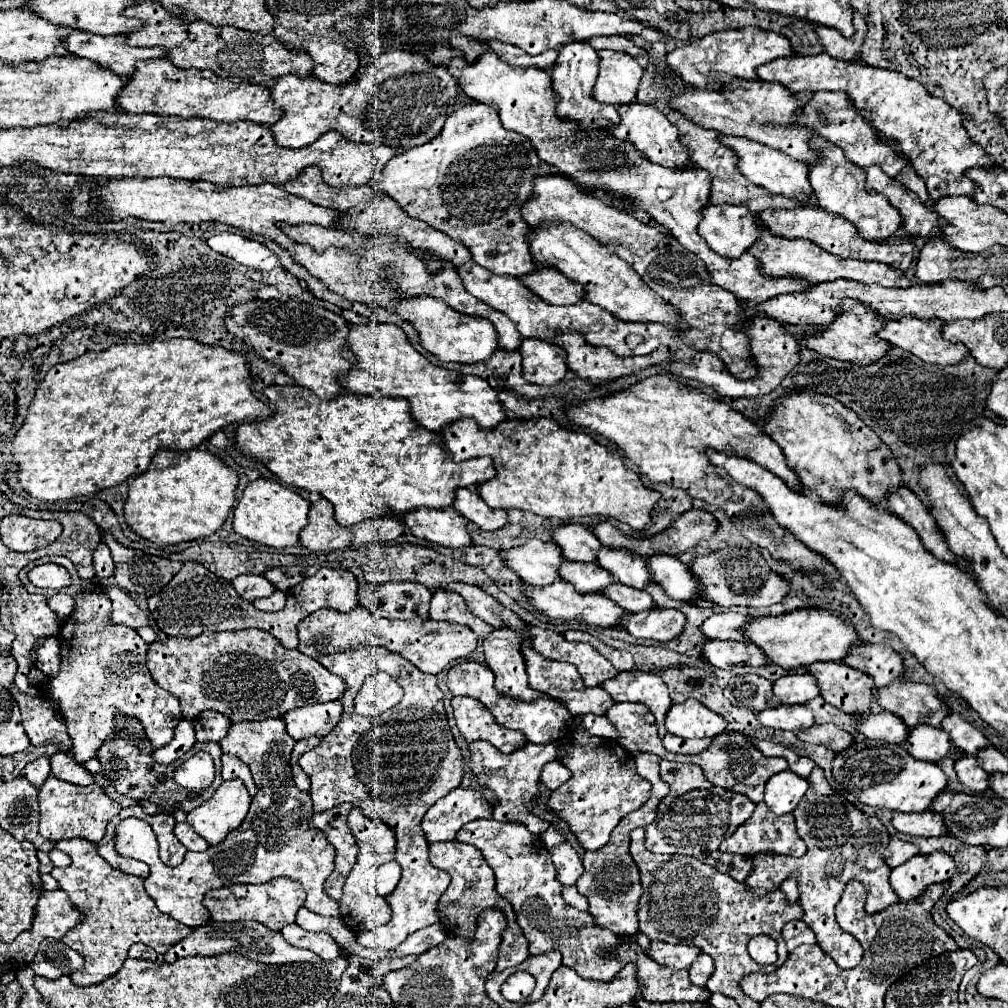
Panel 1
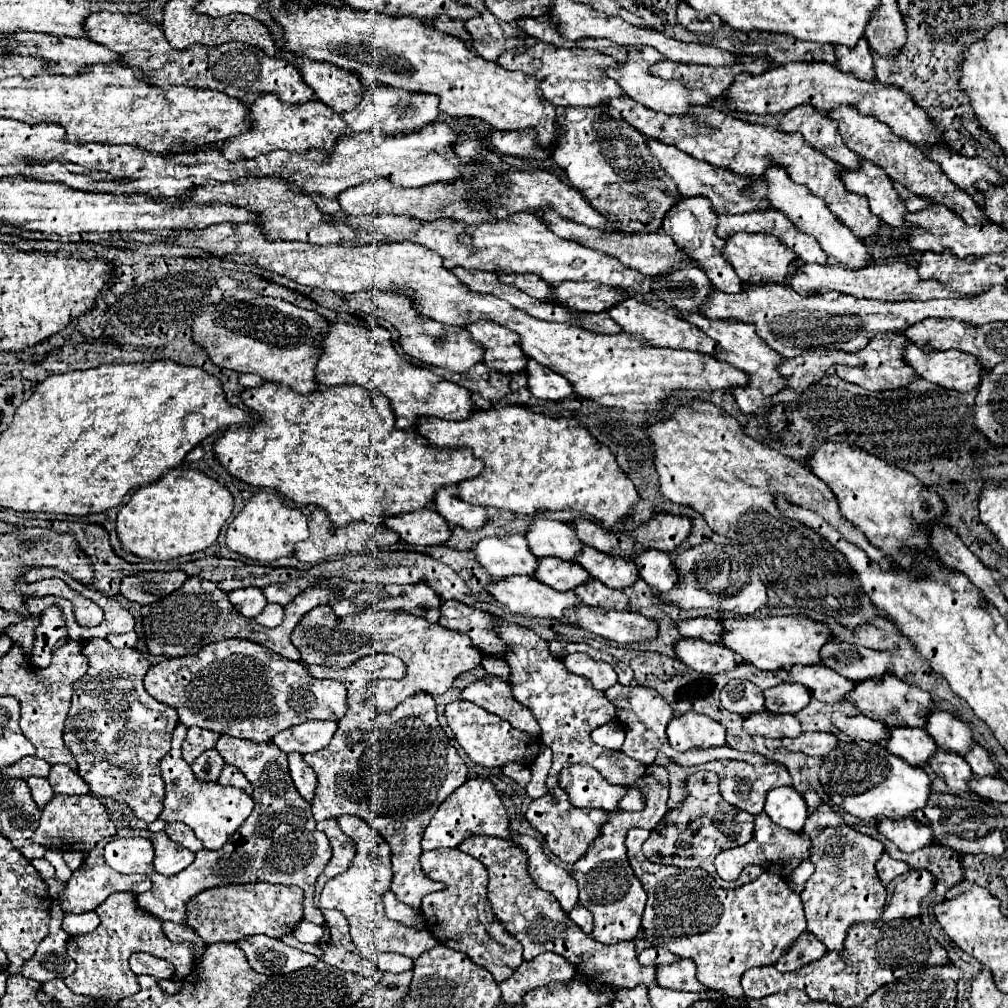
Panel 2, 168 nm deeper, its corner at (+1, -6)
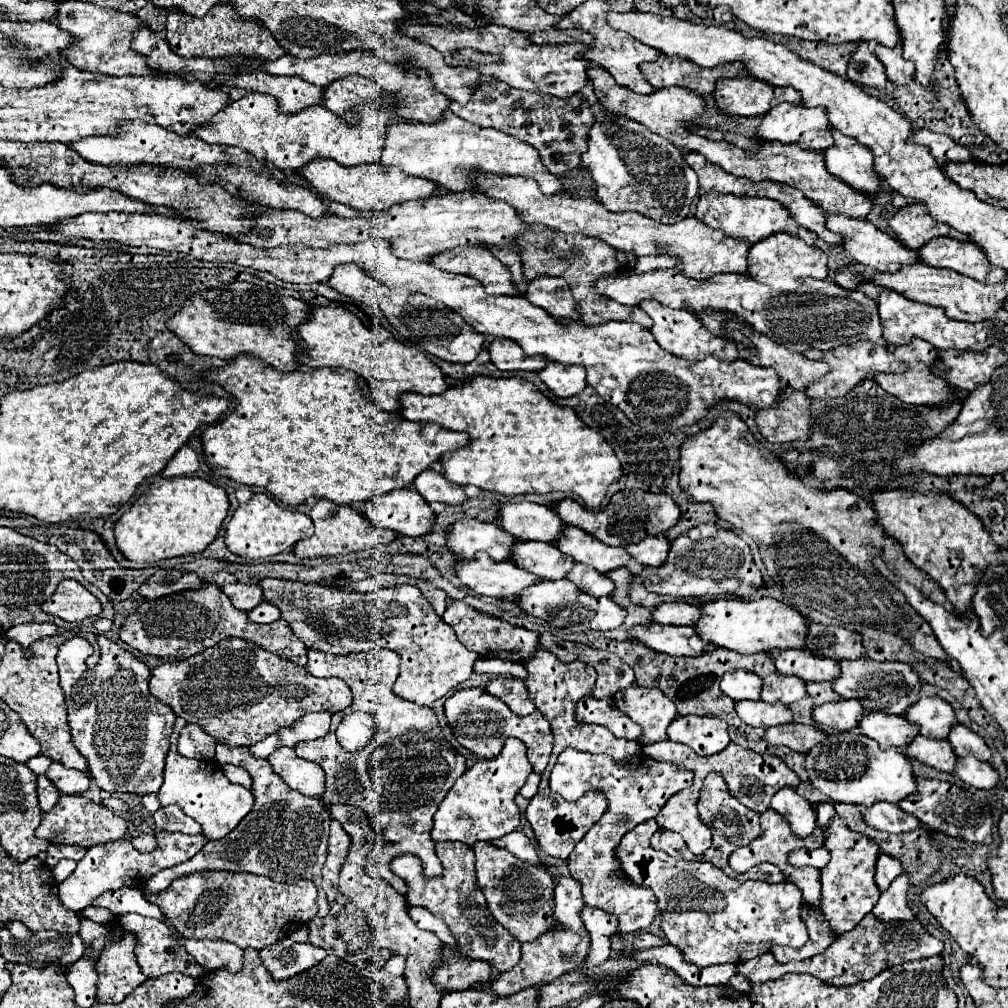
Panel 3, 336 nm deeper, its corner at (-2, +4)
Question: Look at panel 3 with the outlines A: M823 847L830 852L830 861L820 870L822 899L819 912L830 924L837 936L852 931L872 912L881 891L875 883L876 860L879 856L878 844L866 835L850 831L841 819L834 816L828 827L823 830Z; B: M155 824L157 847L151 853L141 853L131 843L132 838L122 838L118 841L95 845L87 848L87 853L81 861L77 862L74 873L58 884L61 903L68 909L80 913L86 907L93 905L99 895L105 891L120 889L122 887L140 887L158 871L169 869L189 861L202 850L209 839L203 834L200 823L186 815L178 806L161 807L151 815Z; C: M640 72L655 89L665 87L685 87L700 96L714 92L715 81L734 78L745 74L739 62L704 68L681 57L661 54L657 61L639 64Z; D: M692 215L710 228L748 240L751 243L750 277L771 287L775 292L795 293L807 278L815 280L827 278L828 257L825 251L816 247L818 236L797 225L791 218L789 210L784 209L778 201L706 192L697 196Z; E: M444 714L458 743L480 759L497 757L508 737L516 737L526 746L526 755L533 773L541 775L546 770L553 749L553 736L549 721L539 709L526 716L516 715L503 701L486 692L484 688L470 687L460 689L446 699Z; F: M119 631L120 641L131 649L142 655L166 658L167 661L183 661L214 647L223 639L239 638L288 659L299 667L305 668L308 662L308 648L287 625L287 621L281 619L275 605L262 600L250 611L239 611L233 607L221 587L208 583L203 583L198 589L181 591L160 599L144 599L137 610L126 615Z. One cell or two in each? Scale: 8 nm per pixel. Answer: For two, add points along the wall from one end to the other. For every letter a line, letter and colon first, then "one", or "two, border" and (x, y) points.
A: one
B: two, border (156, 831), (168, 830), (186, 834), (202, 834)
C: one
D: two, border (751, 244), (775, 232), (785, 232), (796, 236), (807, 244), (815, 246)
E: one
F: two, border (247, 612), (248, 617), (257, 623), (268, 623), (278, 618), (280, 619)

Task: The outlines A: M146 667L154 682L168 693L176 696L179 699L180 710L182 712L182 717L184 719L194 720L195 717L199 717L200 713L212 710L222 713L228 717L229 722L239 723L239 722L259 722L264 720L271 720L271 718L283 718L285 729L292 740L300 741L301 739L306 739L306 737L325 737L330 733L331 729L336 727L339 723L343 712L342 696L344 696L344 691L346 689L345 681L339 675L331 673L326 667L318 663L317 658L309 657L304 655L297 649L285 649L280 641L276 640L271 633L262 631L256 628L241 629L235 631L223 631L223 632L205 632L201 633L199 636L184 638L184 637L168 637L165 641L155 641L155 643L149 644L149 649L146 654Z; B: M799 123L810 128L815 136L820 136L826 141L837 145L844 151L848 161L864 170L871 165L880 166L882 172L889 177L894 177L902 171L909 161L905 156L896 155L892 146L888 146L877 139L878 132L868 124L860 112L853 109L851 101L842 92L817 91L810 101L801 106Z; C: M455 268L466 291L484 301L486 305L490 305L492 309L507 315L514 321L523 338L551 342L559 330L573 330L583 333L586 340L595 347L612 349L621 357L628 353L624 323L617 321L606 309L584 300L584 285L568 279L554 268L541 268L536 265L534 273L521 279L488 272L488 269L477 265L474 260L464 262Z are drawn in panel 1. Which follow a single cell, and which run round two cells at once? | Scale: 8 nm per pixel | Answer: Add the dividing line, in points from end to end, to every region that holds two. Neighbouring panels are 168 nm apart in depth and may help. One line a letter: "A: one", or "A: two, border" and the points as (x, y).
A: two, border (340, 700), (307, 703), (293, 708), (283, 717)
B: one
C: two, border (519, 279), (544, 301), (551, 304), (571, 304), (583, 300)

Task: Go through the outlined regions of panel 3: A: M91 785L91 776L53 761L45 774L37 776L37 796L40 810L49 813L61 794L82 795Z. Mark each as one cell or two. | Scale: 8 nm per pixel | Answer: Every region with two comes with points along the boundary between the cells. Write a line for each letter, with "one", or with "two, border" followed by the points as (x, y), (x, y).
A: two, border (45, 773), (47, 779), (61, 793)

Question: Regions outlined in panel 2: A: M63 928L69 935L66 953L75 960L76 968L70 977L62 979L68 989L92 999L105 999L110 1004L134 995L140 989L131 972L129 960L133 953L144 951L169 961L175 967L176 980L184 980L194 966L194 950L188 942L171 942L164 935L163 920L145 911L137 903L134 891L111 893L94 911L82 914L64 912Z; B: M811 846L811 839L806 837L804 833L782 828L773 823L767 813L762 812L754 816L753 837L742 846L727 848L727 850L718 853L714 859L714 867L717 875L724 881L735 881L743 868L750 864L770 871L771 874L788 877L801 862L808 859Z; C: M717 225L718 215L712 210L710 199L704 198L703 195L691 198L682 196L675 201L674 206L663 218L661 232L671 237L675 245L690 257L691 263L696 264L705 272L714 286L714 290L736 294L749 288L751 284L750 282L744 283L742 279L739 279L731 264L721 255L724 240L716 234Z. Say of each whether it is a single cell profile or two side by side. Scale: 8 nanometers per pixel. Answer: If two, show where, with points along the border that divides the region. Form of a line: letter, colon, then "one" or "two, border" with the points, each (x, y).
A: two, border (94, 911), (99, 920), (96, 927), (89, 932), (69, 936)
B: one
C: one

